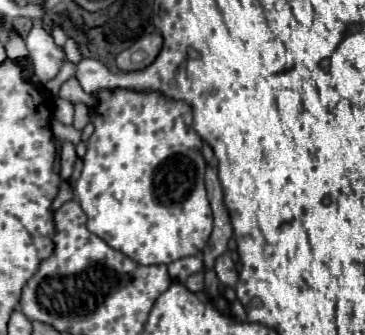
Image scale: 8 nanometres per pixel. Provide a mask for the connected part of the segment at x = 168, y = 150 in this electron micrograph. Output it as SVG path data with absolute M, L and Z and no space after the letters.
M116 88L116 90L100 90L98 92L100 104L98 108L92 110L92 124L94 124L94 134L88 140L88 150L84 156L84 168L82 174L76 182L76 198L84 210L84 214L88 216L88 230L94 232L96 236L100 236L106 244L110 244L114 250L120 250L122 254L126 254L128 258L132 258L138 264L172 264L180 258L186 256L194 256L198 254L210 234L212 234L212 210L210 210L210 202L206 196L206 188L204 188L204 170L206 170L206 162L202 158L202 138L196 134L196 130L192 128L192 110L186 102L174 102L164 98L162 94L138 94L134 90L124 90L124 88Z

